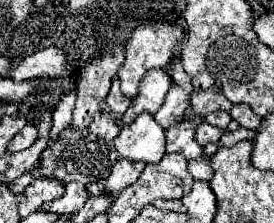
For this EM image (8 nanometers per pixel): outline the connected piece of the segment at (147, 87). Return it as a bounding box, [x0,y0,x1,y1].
[122,69,172,125]

